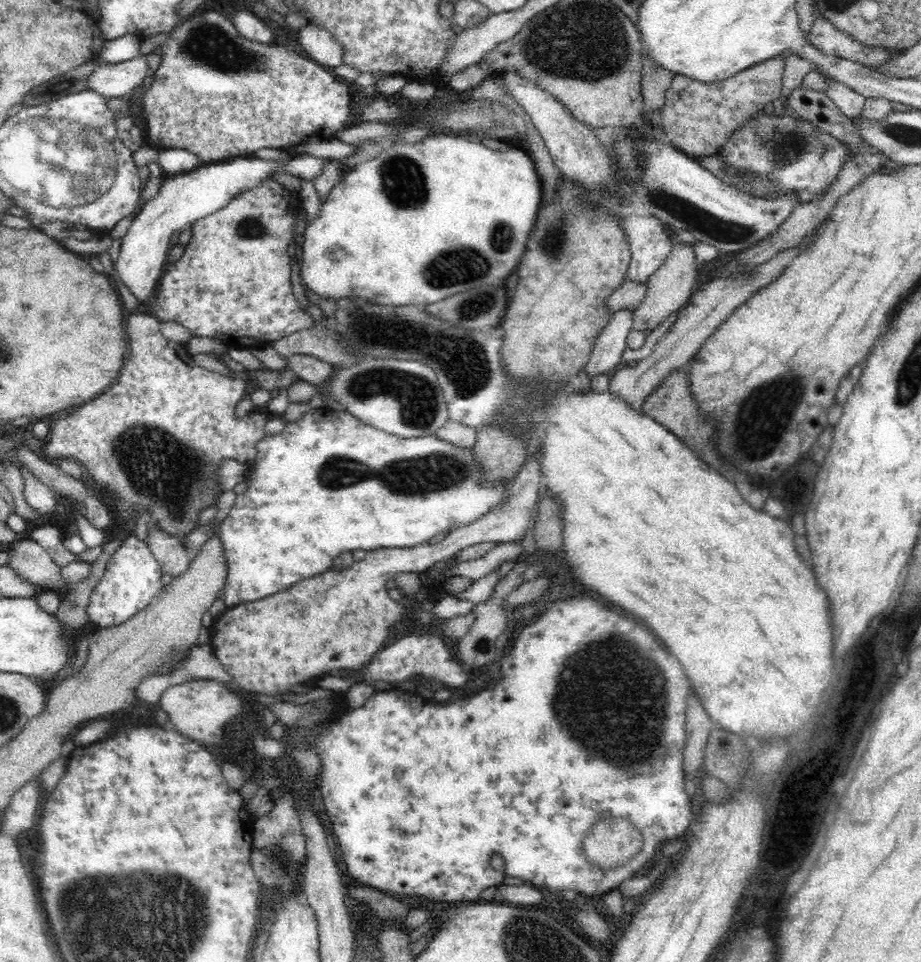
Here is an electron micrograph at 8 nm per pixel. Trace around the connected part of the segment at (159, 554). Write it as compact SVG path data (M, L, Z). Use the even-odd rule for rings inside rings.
M150 523L146 544L155 556L163 574L178 577L189 565L192 554L188 551L179 538L174 538L161 531L157 524Z

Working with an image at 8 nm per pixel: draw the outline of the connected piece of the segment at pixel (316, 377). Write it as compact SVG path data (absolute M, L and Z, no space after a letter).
M297 354L290 359L284 359L289 367L300 380L316 385L317 387L326 384L335 374L333 367L312 356L306 354Z

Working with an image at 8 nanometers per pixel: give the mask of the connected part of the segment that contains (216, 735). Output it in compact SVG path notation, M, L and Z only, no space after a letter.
M191 679L190 682L179 683L178 686L170 686L162 698L162 708L170 714L170 723L173 728L178 729L180 734L185 734L190 740L206 742L218 748L218 744L224 746L224 728L237 714L242 712L242 700L235 693L232 693L224 683L210 679Z

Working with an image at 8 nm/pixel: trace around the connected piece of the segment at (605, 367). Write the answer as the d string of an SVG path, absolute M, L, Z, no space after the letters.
M630 309L614 312L592 348L592 357L583 375L594 378L594 376L610 375L610 372L618 369L622 364L622 352L627 347L626 340L632 328L633 312Z

